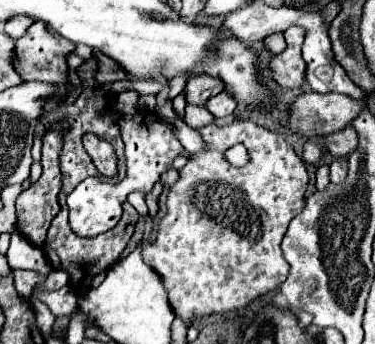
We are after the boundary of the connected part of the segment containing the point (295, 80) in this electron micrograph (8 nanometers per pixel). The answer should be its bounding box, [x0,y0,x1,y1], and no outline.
[269,26,307,90]

